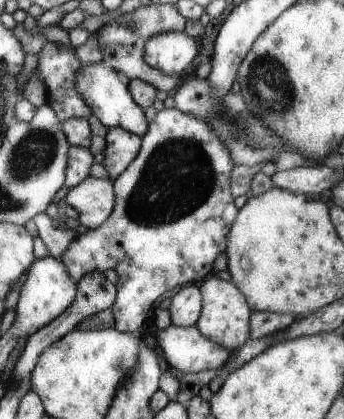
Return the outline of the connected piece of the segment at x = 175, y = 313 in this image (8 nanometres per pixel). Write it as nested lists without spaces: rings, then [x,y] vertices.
[[[199,285],[183,286],[172,295],[169,312],[172,324],[180,327],[195,325],[203,312],[203,295]]]

